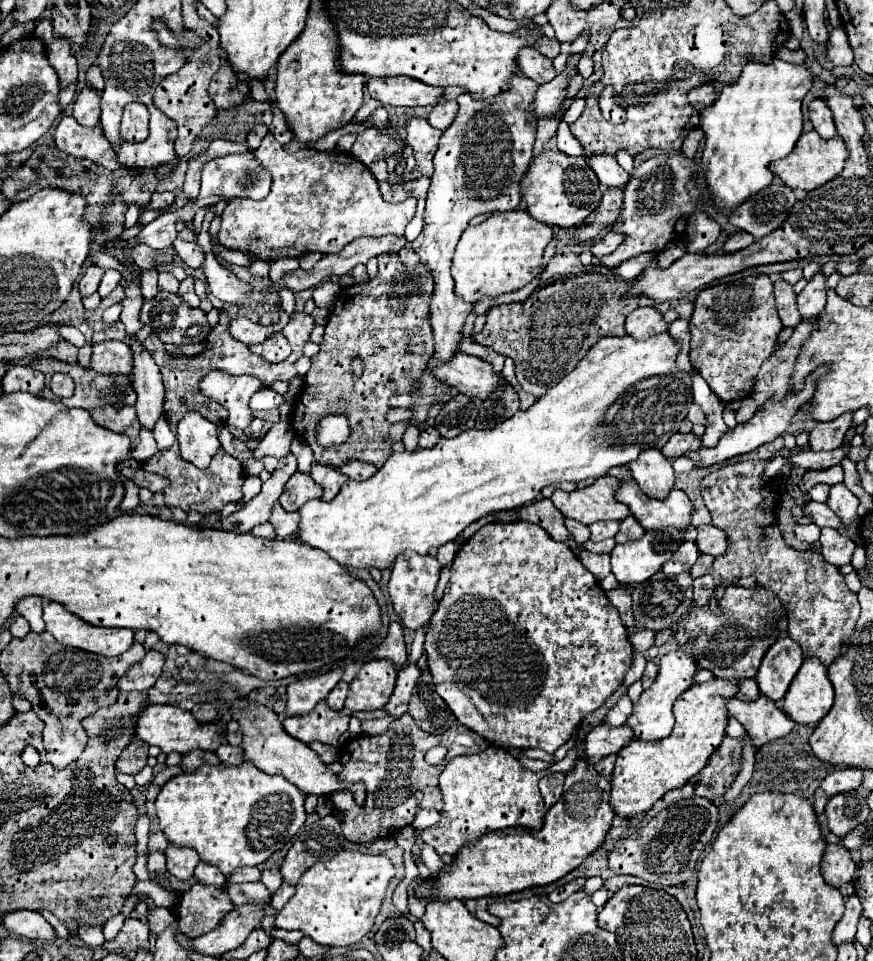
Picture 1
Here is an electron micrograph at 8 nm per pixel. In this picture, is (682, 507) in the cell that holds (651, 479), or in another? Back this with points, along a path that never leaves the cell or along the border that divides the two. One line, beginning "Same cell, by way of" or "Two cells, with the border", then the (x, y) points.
Two cells, with the border (633, 479), (638, 483), (640, 490), (646, 496), (655, 499), (666, 499), (670, 490), (673, 490), (675, 487)

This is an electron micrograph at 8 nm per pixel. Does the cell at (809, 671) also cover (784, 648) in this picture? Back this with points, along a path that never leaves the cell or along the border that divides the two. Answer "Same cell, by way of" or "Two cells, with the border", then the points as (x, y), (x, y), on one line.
Two cells, with the border (781, 703), (786, 692), (788, 692), (794, 676), (796, 676), (800, 666), (802, 666), (805, 657)

